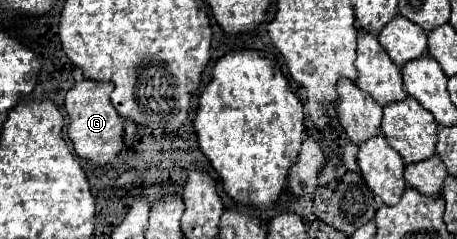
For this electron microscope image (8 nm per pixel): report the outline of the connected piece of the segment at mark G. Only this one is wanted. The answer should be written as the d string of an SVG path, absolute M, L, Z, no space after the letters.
M83 79L75 83L67 95L65 95L65 109L69 113L69 139L75 147L75 153L79 157L91 159L97 165L107 165L113 161L113 157L121 151L123 147L123 117L117 113L113 107L109 95L113 91L111 81L93 81L93 79Z

